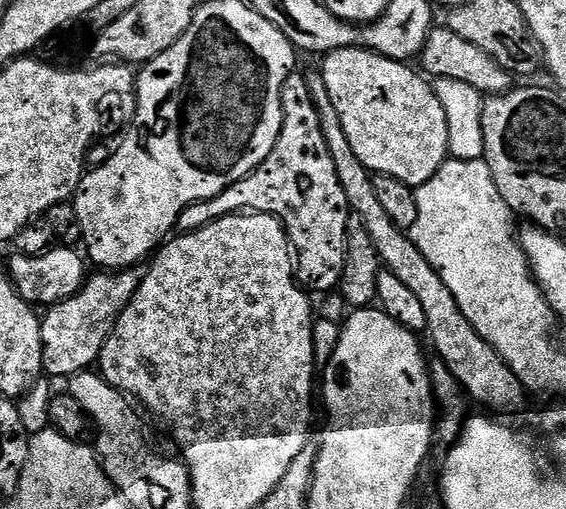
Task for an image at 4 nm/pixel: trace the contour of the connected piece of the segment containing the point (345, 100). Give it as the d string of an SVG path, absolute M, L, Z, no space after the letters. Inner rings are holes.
M355 46L332 50L324 55L322 62L325 63L319 66L319 72L327 84L327 92L331 92L331 104L335 104L343 132L347 132L347 140L351 140L351 148L362 164L374 175L394 178L414 188L431 180L431 176L435 176L435 172L439 172L439 168L450 157L447 116L443 116L443 104L439 104L439 96L435 96L432 85L420 73L417 75L412 65ZM368 106L373 114L361 111ZM388 106L397 109L389 114L389 134L385 131L385 118L381 115Z

